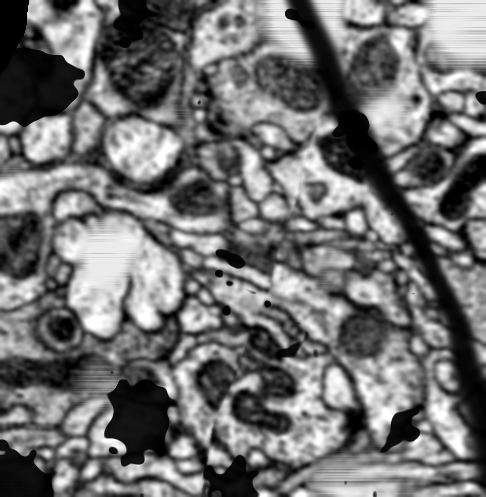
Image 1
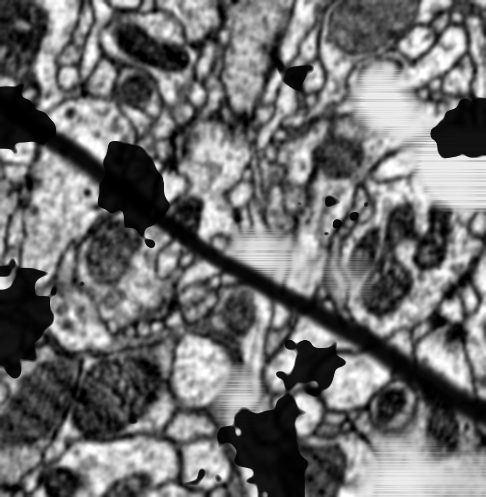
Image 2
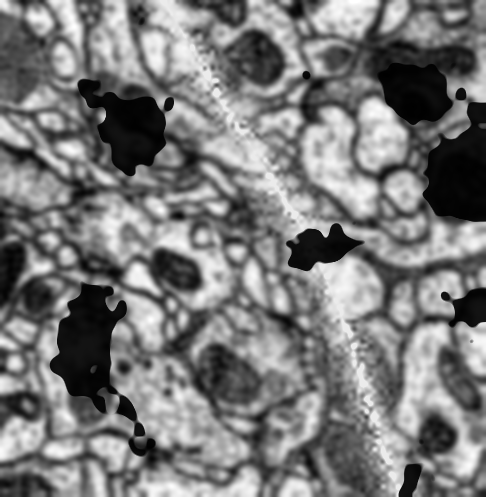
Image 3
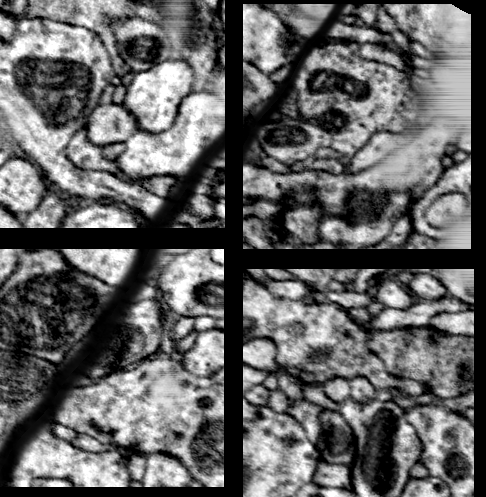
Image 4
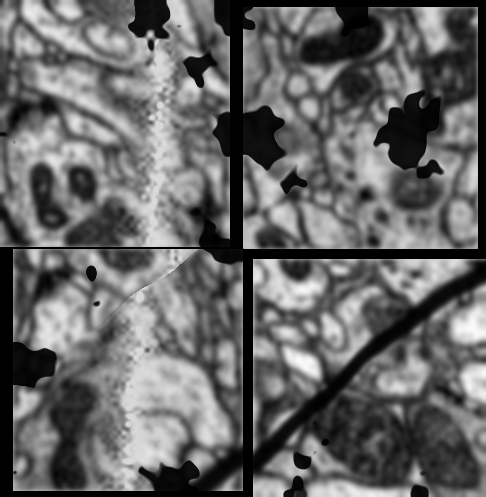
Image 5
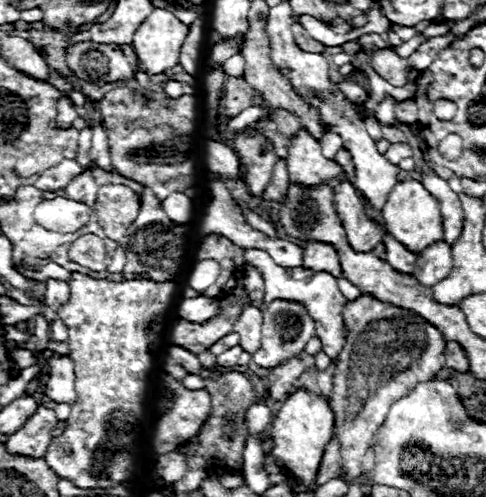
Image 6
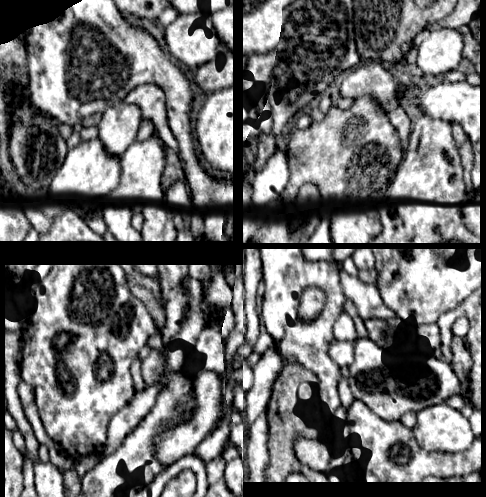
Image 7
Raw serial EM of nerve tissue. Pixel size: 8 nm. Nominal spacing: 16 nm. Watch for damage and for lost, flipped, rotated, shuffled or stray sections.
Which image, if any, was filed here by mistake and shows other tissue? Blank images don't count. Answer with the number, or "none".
6

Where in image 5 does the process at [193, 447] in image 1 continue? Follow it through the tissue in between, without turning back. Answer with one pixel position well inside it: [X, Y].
[53, 263]

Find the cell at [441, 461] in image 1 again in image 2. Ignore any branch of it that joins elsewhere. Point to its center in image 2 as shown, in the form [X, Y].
[458, 82]

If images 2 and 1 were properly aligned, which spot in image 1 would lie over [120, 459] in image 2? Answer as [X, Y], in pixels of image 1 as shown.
[72, 56]

